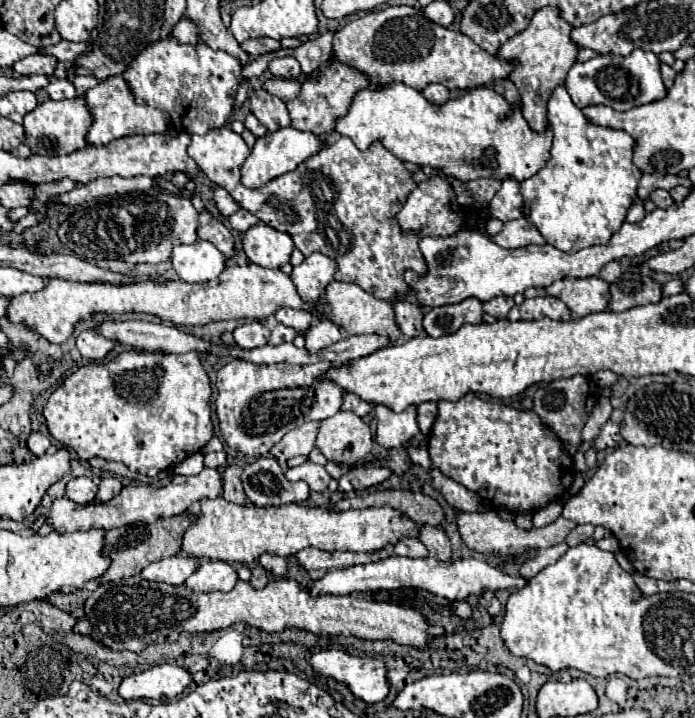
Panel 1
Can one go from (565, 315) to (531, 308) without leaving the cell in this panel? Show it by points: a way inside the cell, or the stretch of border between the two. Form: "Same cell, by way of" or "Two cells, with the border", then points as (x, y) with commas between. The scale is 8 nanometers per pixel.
Same cell, by way of (565, 313), (555, 313), (544, 305)

